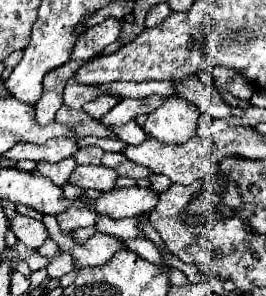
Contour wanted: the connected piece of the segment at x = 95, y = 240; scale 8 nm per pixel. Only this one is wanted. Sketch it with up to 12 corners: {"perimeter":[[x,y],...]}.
{"perimeter":[[43,216],[55,244],[69,252],[73,268],[97,268],[115,252],[123,240],[97,232],[85,244],[73,234],[61,234],[55,216]]}

